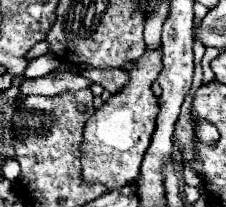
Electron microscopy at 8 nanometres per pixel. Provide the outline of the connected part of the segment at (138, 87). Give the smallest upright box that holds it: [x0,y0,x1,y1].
[80,50,162,190]

